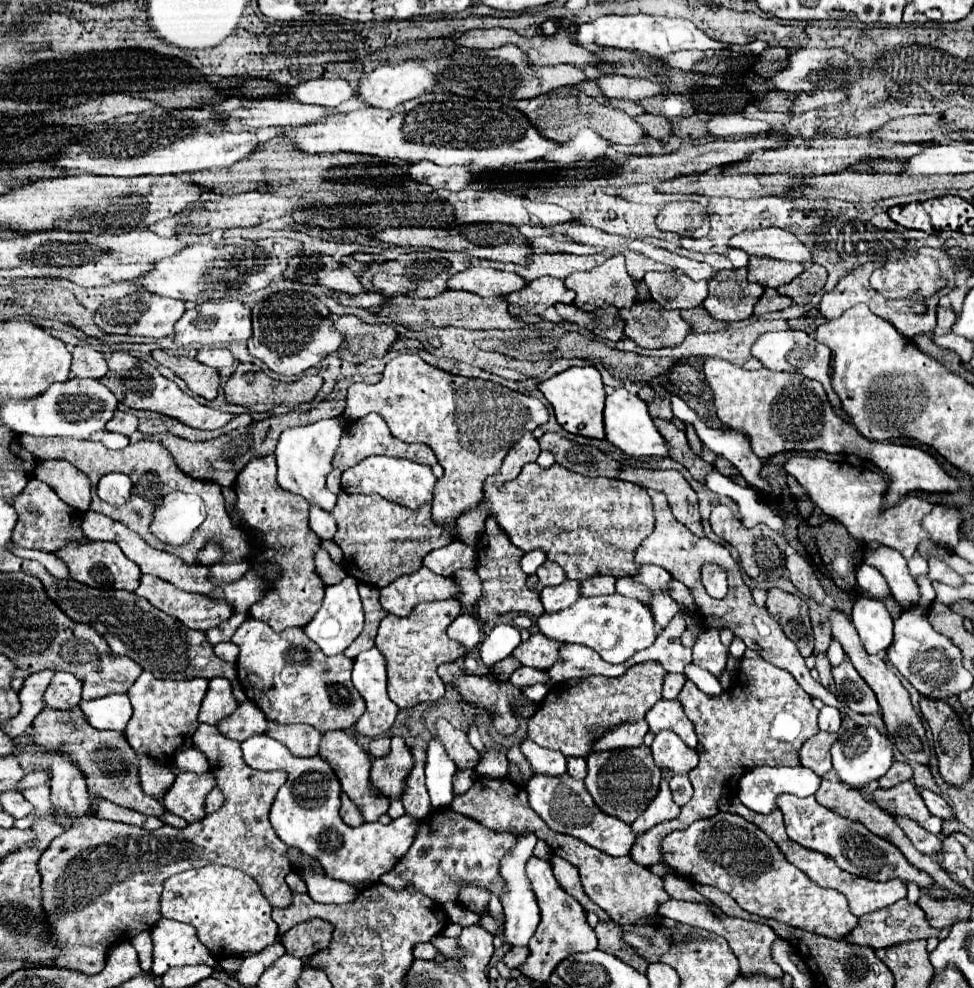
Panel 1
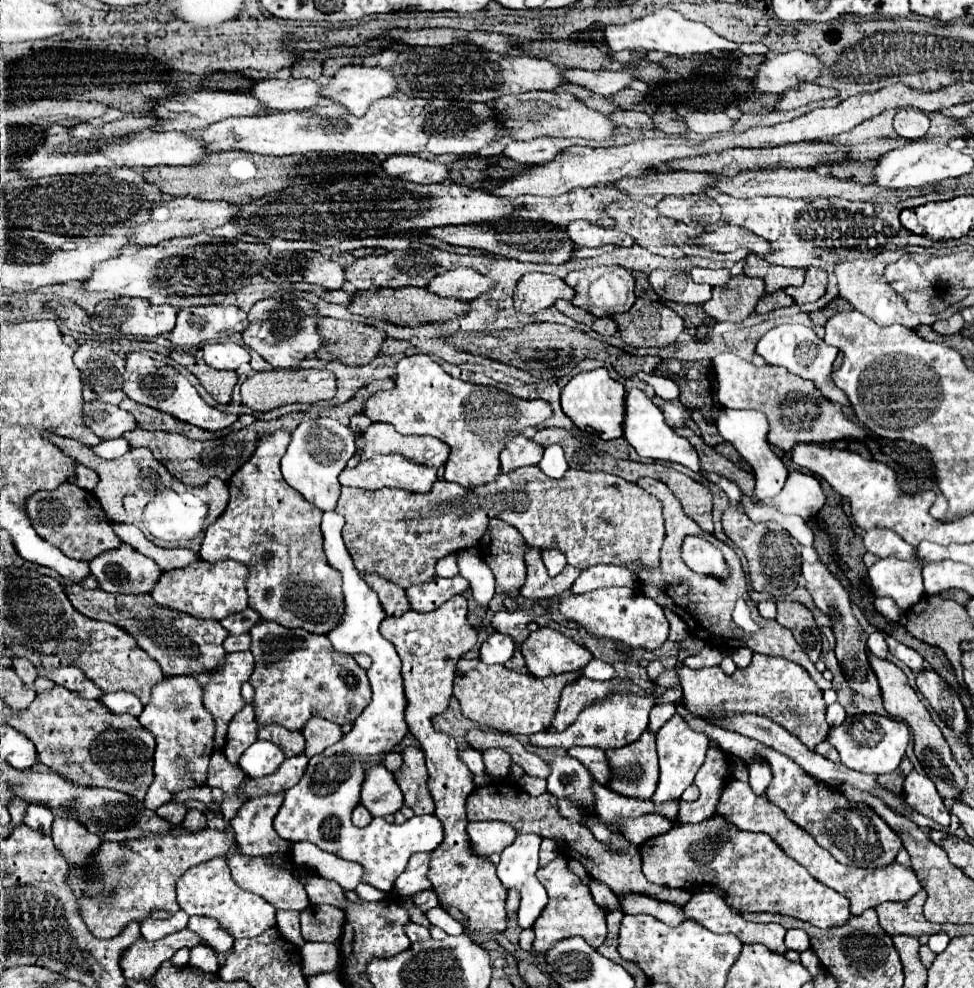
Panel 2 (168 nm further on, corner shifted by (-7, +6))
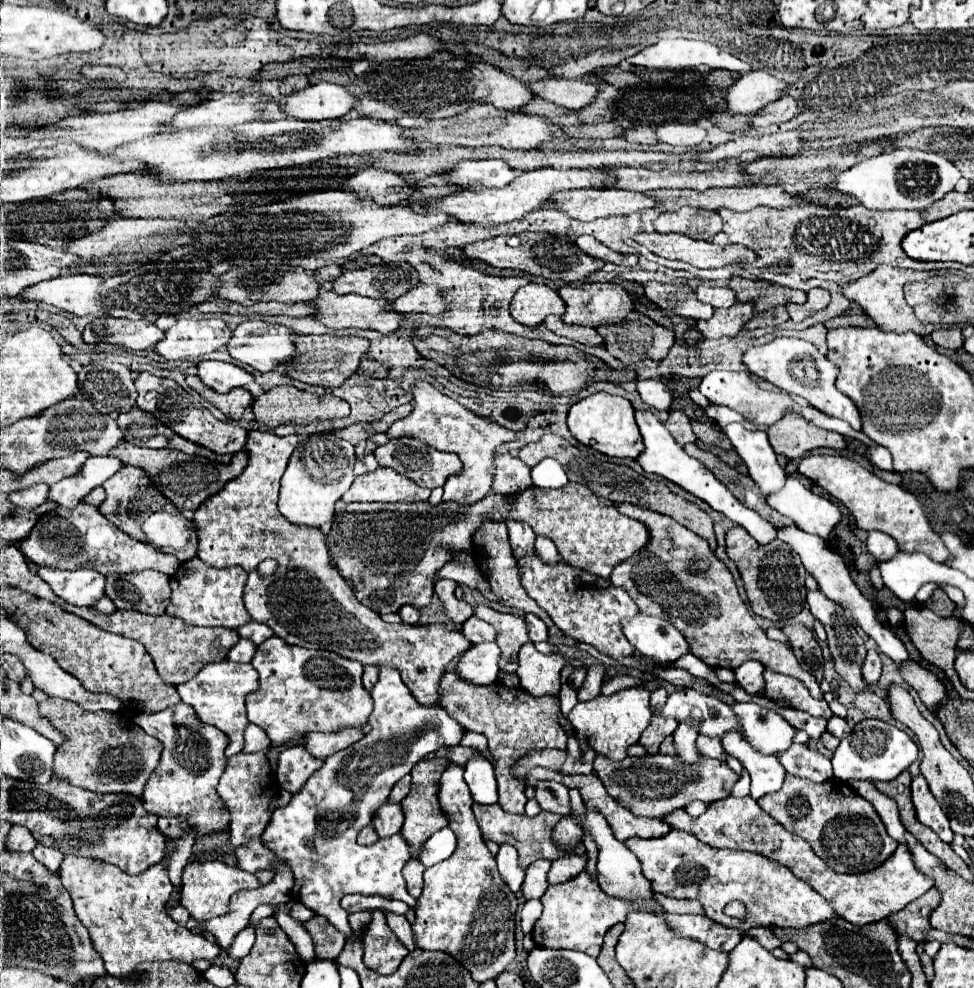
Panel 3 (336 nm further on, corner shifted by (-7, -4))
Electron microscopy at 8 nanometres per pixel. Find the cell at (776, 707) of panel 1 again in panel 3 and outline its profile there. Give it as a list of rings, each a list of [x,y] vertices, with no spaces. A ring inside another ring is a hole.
[[[770,669],[764,671],[764,681],[766,681],[764,695],[768,699],[784,697],[792,703],[794,709],[802,709],[802,711],[810,713],[812,717],[824,717],[824,719],[832,717],[828,703],[824,699],[814,699],[802,681],[790,677],[790,675],[770,671]]]

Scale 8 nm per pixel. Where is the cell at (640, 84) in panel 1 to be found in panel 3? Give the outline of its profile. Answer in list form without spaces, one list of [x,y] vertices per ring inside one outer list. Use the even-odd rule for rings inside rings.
[[[540,79],[534,83],[526,83],[534,97],[540,97],[544,101],[550,101],[554,105],[560,105],[564,109],[582,109],[588,105],[598,89],[592,83],[586,81],[574,81],[574,79]]]

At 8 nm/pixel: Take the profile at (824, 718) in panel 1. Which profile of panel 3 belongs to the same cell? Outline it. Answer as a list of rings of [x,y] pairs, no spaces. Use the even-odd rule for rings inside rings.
[[[830,717],[830,721],[828,721],[828,733],[832,733],[834,737],[844,737],[844,733],[846,733],[846,719],[842,719],[842,717]]]

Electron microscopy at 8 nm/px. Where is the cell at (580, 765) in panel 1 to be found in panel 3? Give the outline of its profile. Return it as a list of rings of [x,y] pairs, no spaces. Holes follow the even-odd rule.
[[[596,755],[594,771],[604,783],[606,791],[628,811],[644,817],[666,817],[676,809],[684,809],[692,801],[710,805],[730,795],[734,783],[740,779],[724,761],[700,757],[696,763],[684,763],[672,755],[644,755],[626,757],[618,763],[608,761],[604,755]]]

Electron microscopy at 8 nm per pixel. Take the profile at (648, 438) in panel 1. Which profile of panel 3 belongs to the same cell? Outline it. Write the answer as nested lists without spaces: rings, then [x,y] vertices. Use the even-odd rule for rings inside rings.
[[[636,411],[636,423],[640,427],[640,433],[644,437],[644,453],[636,459],[640,463],[640,467],[646,473],[656,473],[662,475],[666,481],[680,485],[684,491],[692,493],[694,497],[706,501],[714,511],[724,513],[734,525],[744,527],[760,545],[768,545],[776,539],[776,527],[772,523],[768,523],[766,519],[762,519],[756,511],[744,507],[740,501],[736,501],[736,497],[728,491],[728,487],[724,483],[720,483],[700,461],[692,459],[676,441],[674,437],[668,433],[668,429],[650,413],[650,411]]]

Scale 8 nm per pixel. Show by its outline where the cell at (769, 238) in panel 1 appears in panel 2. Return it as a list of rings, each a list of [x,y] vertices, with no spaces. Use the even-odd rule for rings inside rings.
[[[724,225],[712,233],[702,233],[694,241],[700,245],[706,245],[712,251],[720,251],[720,253],[728,253],[728,251],[734,251],[740,247],[746,247],[756,255],[770,255],[772,253],[770,241],[754,235],[748,229],[740,229],[740,227],[732,227],[732,225]]]

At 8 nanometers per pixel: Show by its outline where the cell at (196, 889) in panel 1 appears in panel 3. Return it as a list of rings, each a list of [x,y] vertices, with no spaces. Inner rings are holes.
[[[208,859],[204,863],[202,861],[188,863],[186,869],[184,869],[182,883],[184,885],[182,885],[182,899],[180,899],[180,903],[190,911],[190,917],[194,921],[206,921],[206,919],[212,919],[212,917],[228,913],[228,903],[230,903],[232,893],[236,893],[238,889],[250,890],[261,886],[252,873],[242,871],[238,867],[224,865],[218,859]]]

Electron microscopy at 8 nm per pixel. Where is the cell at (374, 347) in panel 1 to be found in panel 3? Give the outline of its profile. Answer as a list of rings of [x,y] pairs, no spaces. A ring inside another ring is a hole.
[[[298,335],[296,341],[296,357],[284,363],[284,375],[290,379],[298,379],[302,383],[320,385],[320,387],[338,387],[348,375],[356,373],[358,363],[362,361],[370,341],[354,335]]]

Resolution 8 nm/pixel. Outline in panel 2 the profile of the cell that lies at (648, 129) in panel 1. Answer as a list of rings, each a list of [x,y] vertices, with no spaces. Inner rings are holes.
[[[616,111],[612,113],[612,121],[620,127],[630,127],[630,129],[656,129],[652,117],[640,111]]]

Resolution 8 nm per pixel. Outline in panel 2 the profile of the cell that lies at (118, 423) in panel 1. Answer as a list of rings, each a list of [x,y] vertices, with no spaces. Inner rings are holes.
[[[92,401],[84,403],[84,423],[100,437],[100,439],[114,439],[122,437],[124,433],[136,429],[136,419],[128,411],[122,411],[116,405]]]

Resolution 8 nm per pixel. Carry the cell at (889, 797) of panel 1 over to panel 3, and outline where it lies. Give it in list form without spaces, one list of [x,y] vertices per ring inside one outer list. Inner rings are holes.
[[[922,775],[912,779],[912,801],[916,807],[916,815],[920,819],[920,823],[924,823],[926,827],[930,827],[932,831],[938,833],[940,839],[944,839],[946,843],[952,843],[952,829],[950,829],[950,821],[944,815],[940,803],[934,799],[934,795],[928,789],[928,783]]]

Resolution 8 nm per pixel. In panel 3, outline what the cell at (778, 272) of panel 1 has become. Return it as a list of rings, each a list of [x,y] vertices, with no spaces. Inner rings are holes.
[[[732,277],[728,287],[736,293],[736,299],[740,303],[752,303],[754,311],[768,311],[778,305],[786,303],[804,303],[806,293],[804,291],[794,291],[794,289],[784,289],[782,285],[772,285],[768,281],[750,281],[742,277]]]

